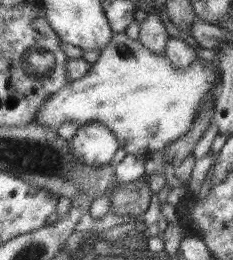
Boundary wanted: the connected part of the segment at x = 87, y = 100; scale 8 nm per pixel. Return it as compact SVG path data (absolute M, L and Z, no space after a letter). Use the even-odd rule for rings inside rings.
M113 33L111 42L89 72L77 81L67 80L57 93L50 94L33 123L58 128L64 122L100 122L117 137L125 153L145 157L154 151L164 151L187 134L215 85L217 74L208 62L197 60L177 70L169 59L153 54L138 40L131 40L125 33Z

